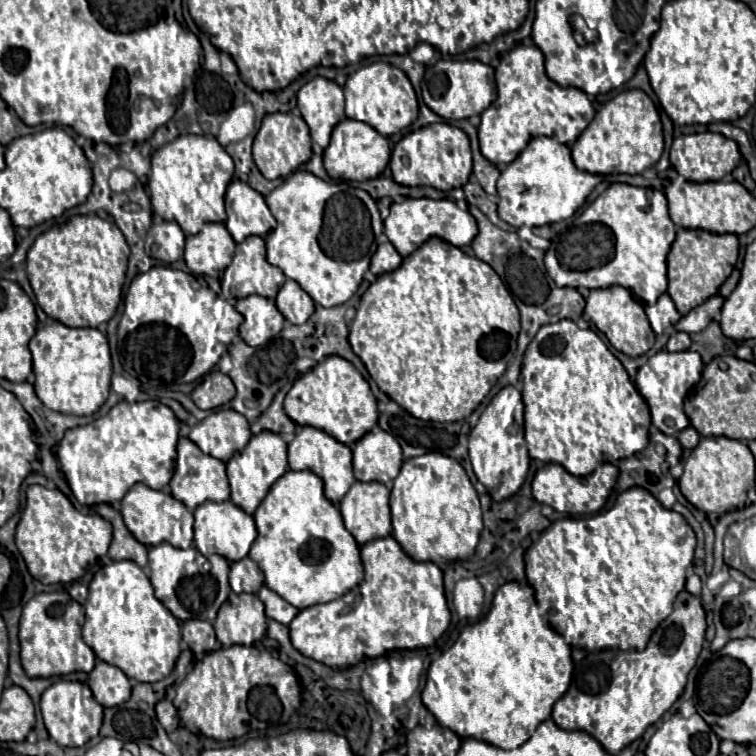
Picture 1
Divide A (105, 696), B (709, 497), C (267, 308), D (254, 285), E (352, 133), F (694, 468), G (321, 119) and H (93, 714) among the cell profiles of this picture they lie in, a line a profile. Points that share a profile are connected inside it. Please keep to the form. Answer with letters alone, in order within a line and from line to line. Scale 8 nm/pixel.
A
B F
C
D
E
G
H

